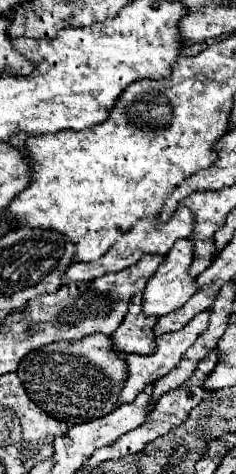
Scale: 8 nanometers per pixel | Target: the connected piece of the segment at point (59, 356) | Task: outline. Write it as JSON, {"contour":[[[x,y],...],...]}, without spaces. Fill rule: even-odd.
{"contour":[[[90,334],[74,342],[56,342],[26,354],[16,370],[22,386],[32,402],[36,402],[52,418],[68,426],[88,422],[110,414],[126,380],[126,364],[122,354],[112,352],[112,340],[104,334]]]}

